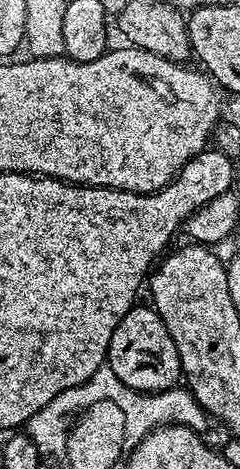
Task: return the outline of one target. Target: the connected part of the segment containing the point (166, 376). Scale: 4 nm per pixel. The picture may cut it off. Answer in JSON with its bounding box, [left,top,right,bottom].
[106,304,183,394]

